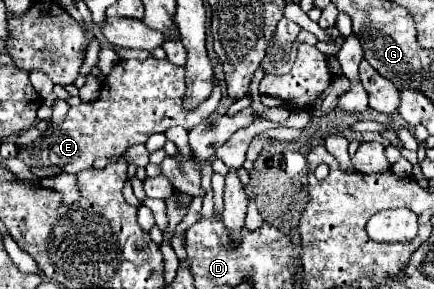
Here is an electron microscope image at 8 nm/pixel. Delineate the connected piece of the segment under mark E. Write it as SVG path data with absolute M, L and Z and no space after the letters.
M148 57L146 61L136 61L136 59L118 61L114 65L114 69L108 73L96 103L80 103L78 107L70 107L62 125L48 125L48 129L44 129L44 131L32 127L32 129L20 133L16 139L16 145L20 149L18 157L36 173L38 179L58 175L64 171L80 173L84 169L90 169L94 159L98 159L98 157L120 157L130 145L146 143L152 133L164 133L166 129L170 129L174 125L180 125L188 131L194 129L196 125L200 125L200 121L206 121L216 111L216 107L220 103L220 81L218 81L218 77L214 77L212 95L192 111L186 111L182 105L184 93L186 93L186 69L184 67L176 67L176 65L168 63L166 59L160 61L154 57Z

